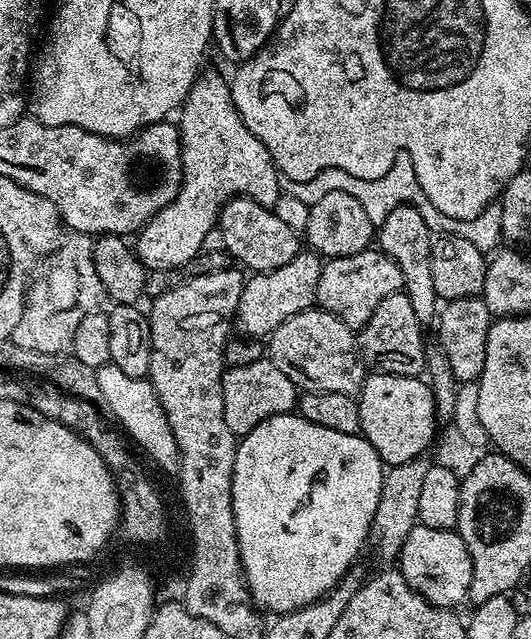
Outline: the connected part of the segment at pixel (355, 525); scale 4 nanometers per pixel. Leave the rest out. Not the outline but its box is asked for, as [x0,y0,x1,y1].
[233,411,385,615]

